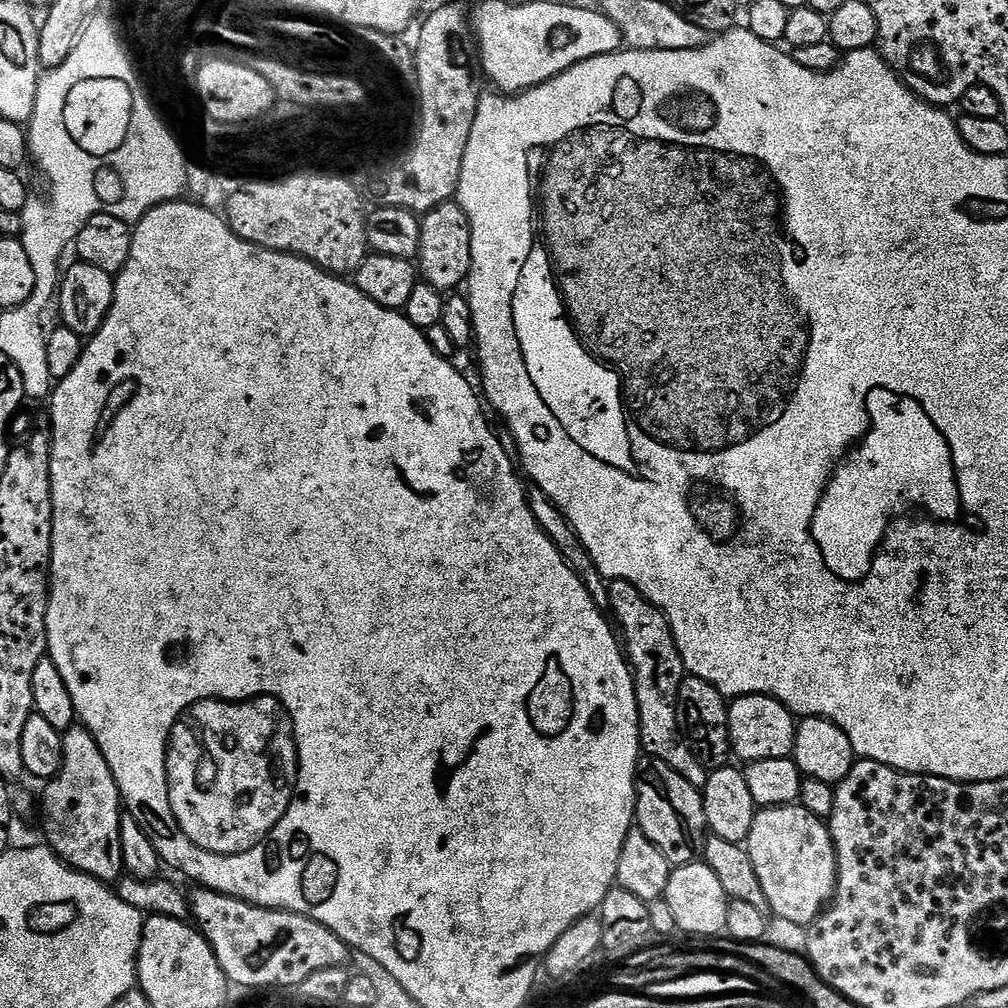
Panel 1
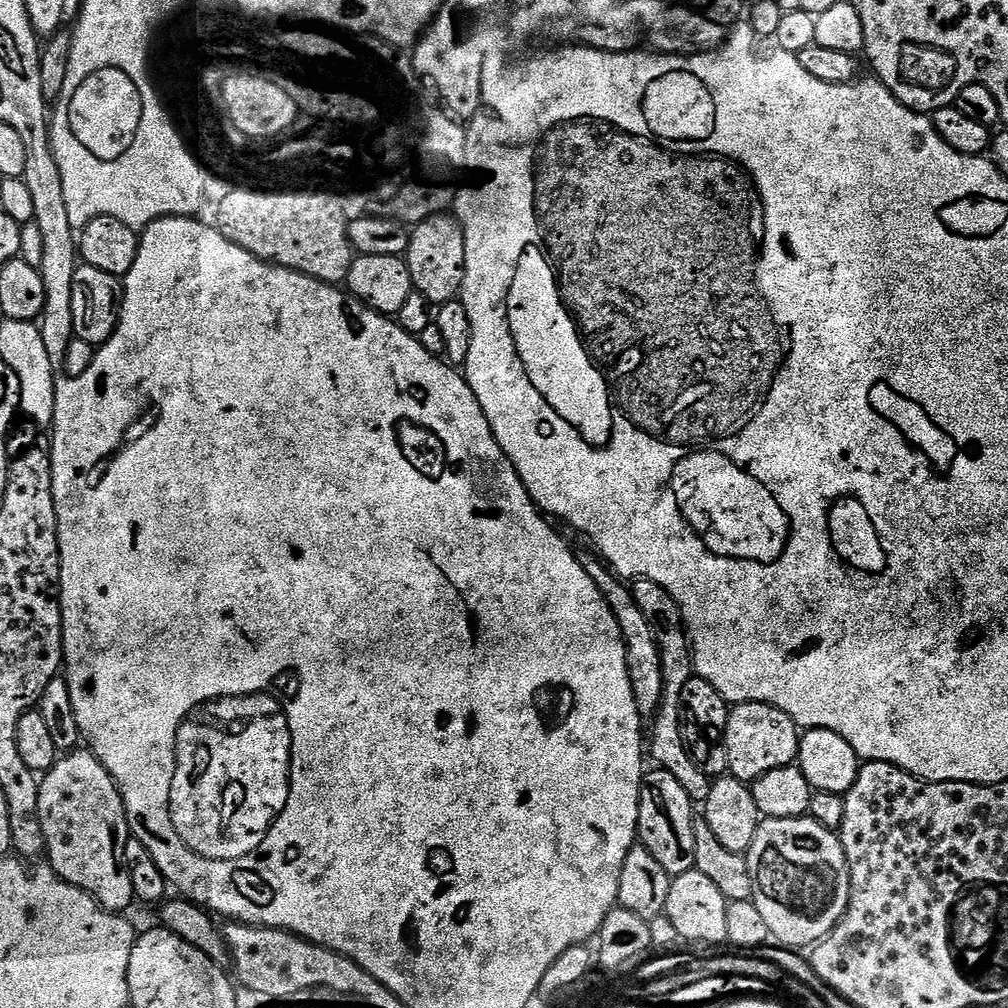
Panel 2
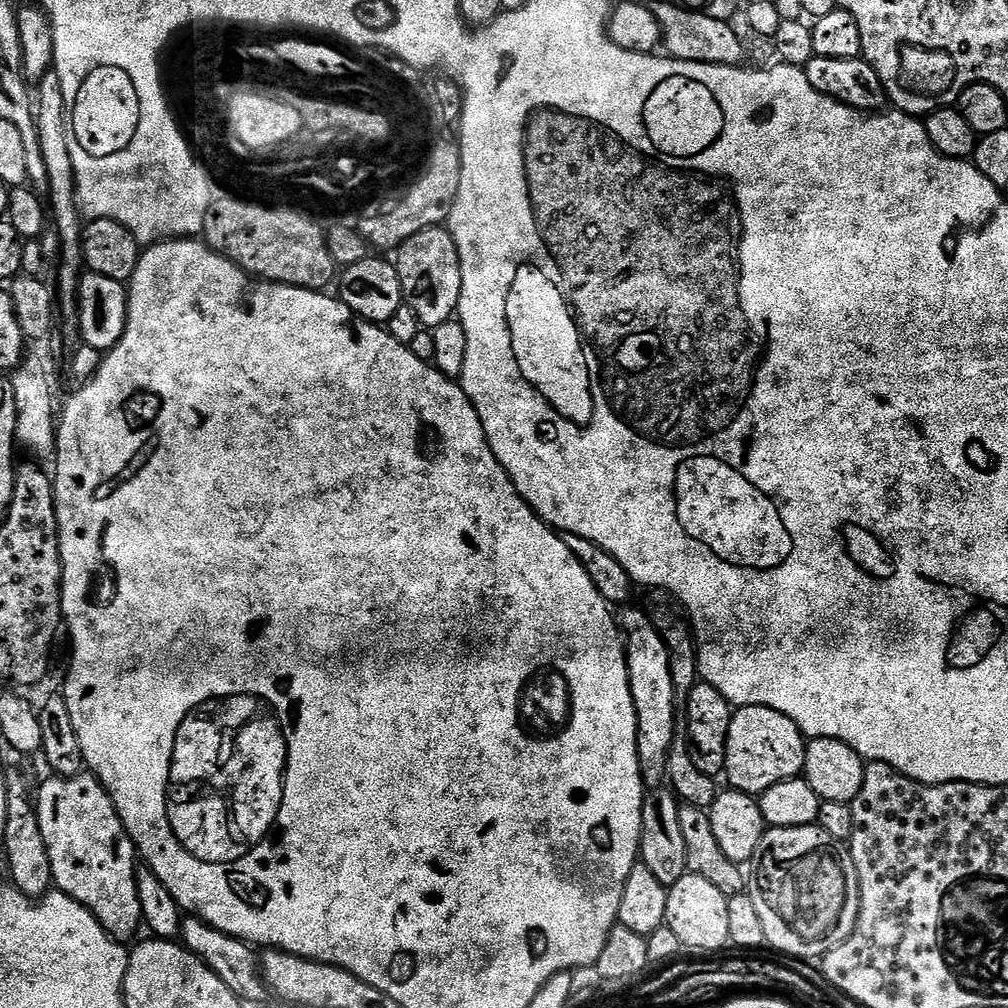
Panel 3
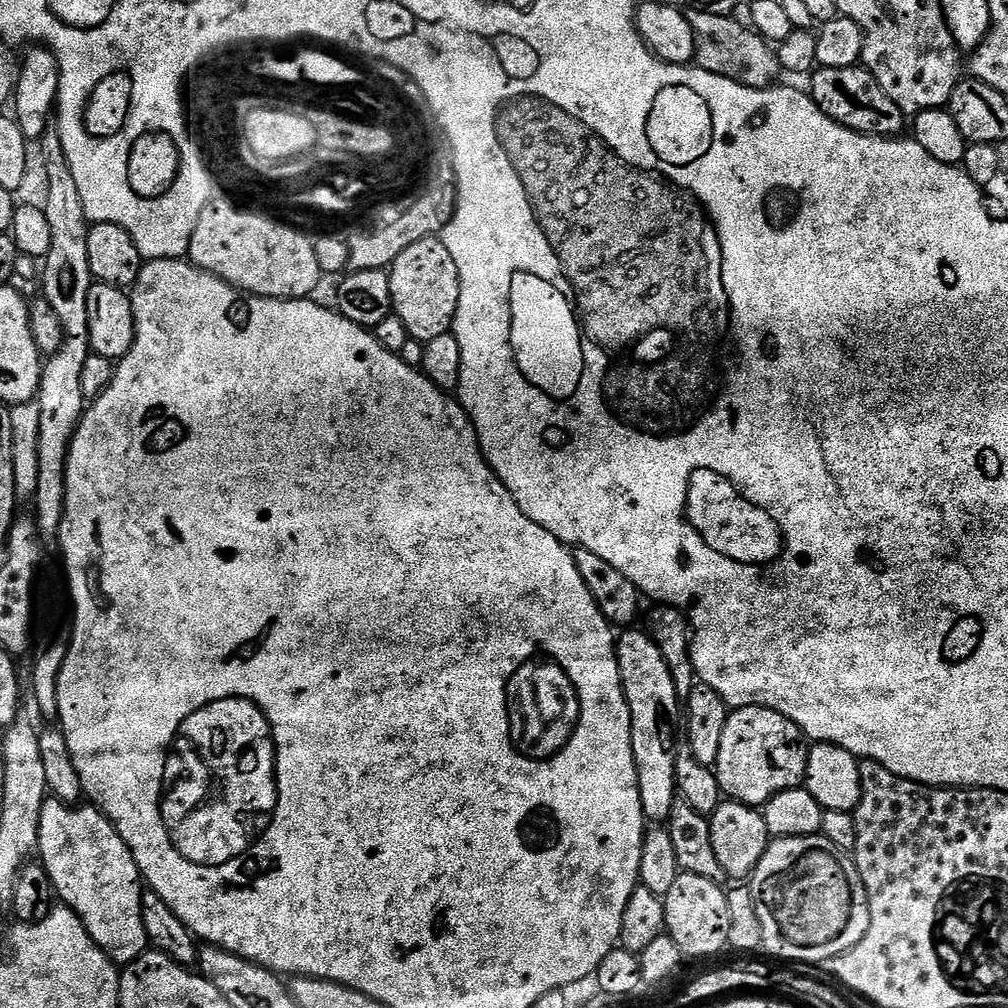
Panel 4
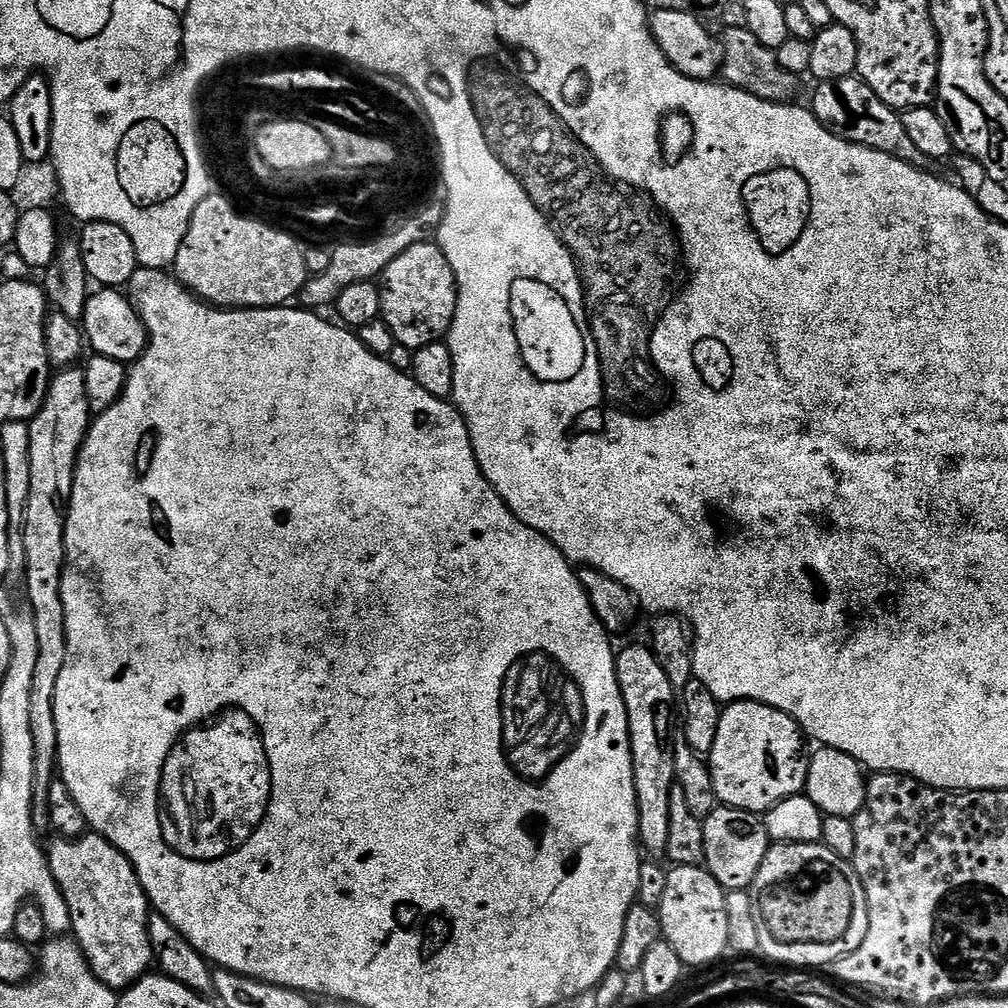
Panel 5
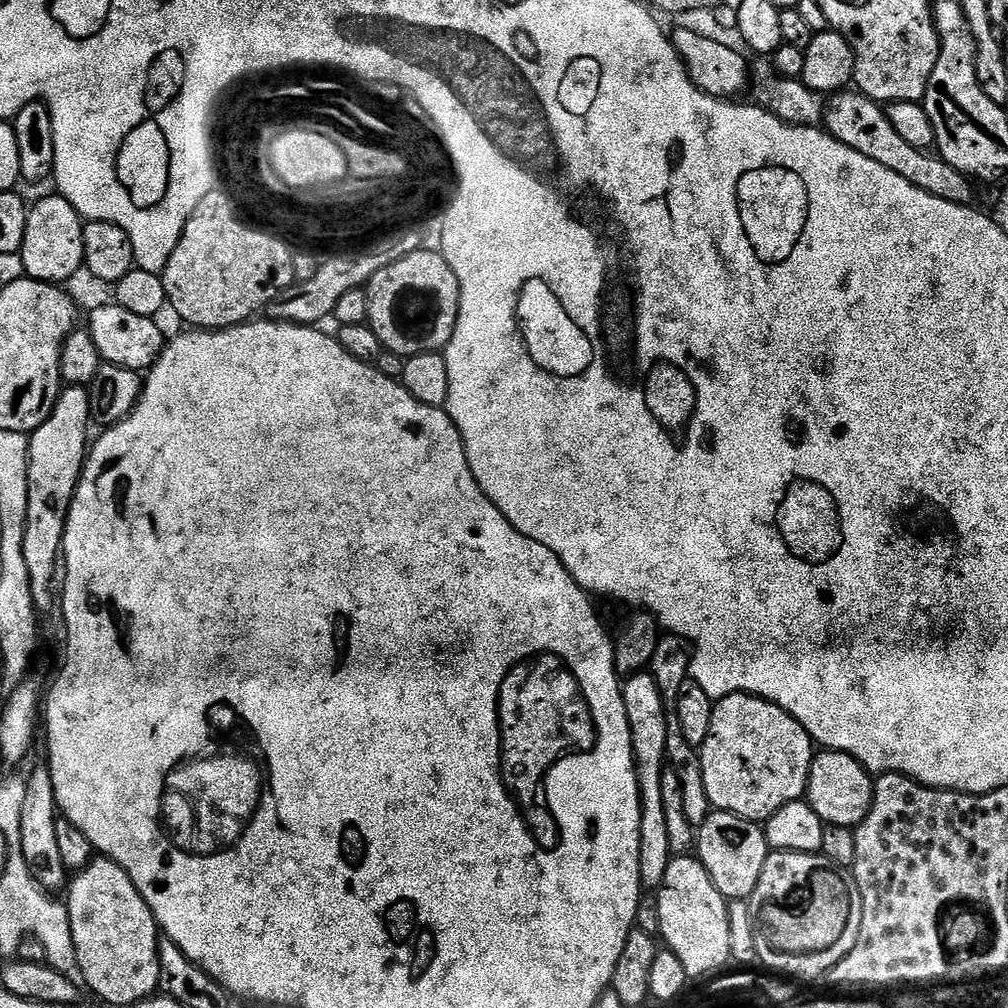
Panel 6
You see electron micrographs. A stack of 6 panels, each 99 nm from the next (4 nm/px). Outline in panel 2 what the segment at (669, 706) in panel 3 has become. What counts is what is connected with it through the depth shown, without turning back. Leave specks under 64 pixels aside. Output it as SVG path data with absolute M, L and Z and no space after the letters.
M581 555L579 557L580 564L586 570L586 574L590 574L590 578L596 583L601 595L604 596L605 603L608 604L609 611L612 612L613 618L616 620L617 627L620 628L620 639L626 646L626 662L628 663L630 682L641 717L655 717L664 698L664 668L660 665L660 645L657 633L655 631L652 633L652 628L648 625L651 624L649 617L645 616L644 612L637 607L629 585L617 579L595 555L592 556Z

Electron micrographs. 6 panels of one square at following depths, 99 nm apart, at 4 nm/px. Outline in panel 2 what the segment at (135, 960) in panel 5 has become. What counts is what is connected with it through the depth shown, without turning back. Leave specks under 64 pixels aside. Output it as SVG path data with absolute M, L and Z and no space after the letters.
M73 750L61 755L56 763L43 773L38 794L38 814L42 822L42 834L47 863L66 882L86 890L107 912L127 913L134 904L134 886L130 882L126 862L126 842L130 839L128 815L114 778L98 762L90 750Z

